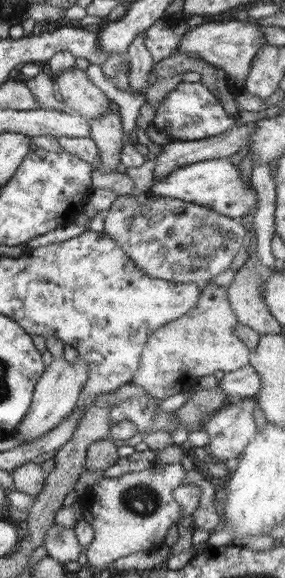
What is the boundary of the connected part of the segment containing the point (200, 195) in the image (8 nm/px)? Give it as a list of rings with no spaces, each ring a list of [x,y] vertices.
[[[229,158],[200,160],[176,168],[161,180],[153,180],[150,193],[204,206],[234,219],[247,215],[257,204],[251,182],[248,184],[242,179],[238,165],[232,164]]]

